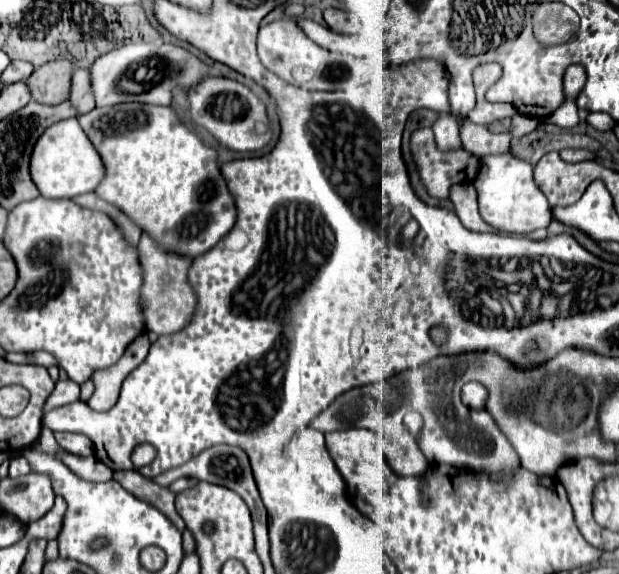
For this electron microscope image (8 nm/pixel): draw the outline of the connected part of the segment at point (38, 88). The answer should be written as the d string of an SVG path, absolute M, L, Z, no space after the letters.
M68 59L52 61L52 63L38 67L28 77L26 85L30 87L30 93L38 103L58 105L70 97L72 73L74 73L72 61Z

